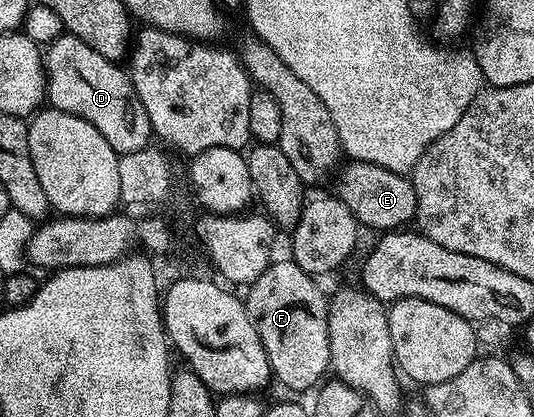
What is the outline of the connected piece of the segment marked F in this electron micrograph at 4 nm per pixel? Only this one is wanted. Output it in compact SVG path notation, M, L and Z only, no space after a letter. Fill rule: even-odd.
M293 259L285 260L275 260L248 286L247 293L250 294L245 294L244 304L246 314L254 320L254 326L260 335L260 343L264 343L264 351L270 364L273 380L279 381L286 389L295 389L296 392L302 393L305 389L313 390L327 376L330 367L328 323L326 322L328 297L327 294L322 294L321 287L314 282L317 280L311 274L305 273Z

